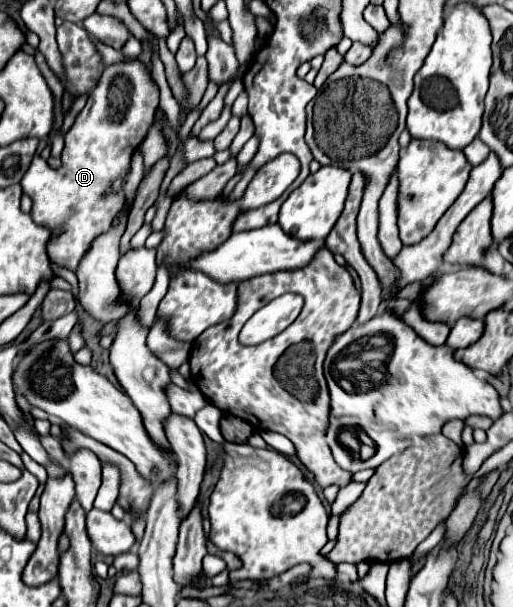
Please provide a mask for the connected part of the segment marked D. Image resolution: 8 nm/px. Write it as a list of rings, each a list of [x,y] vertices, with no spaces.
[[[123,59],[107,65],[87,105],[65,135],[61,169],[51,169],[46,160],[34,156],[31,167],[21,179],[21,187],[23,193],[33,199],[31,217],[35,223],[49,227],[51,233],[63,227],[59,239],[49,239],[47,243],[49,259],[57,265],[75,271],[91,241],[111,227],[113,217],[123,207],[123,193],[105,195],[105,189],[127,173],[131,155],[145,139],[157,107],[159,87],[151,79],[145,63],[139,59]]]

